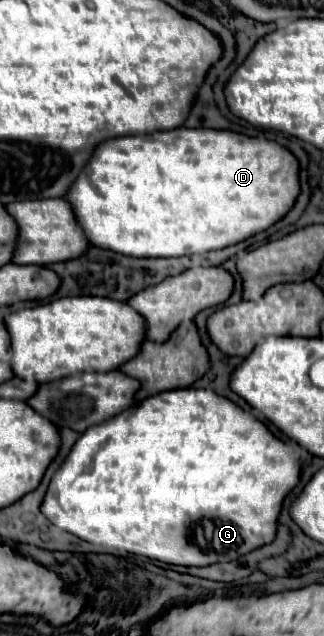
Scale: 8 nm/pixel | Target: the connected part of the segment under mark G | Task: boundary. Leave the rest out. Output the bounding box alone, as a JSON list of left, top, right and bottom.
[42,388,300,566]

